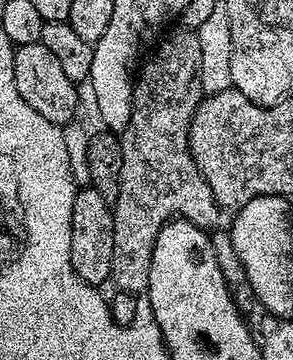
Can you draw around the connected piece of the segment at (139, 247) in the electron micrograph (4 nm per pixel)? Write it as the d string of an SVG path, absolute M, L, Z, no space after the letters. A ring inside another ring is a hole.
M179 27L176 33L168 32L154 46L155 54L142 62L135 79L133 91L133 115L129 115L129 127L121 134L121 179L119 194L113 203L113 267L112 286L121 293L146 294L149 287L149 267L153 259L153 247L161 227L173 220L188 221L199 229L208 231L219 221L221 210L209 191L209 183L197 171L189 147L189 127L193 115L205 94L201 87L201 43L198 32Z

